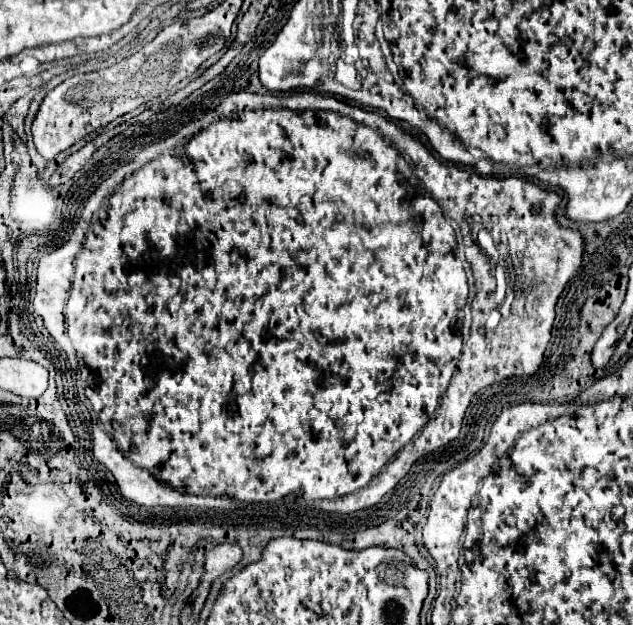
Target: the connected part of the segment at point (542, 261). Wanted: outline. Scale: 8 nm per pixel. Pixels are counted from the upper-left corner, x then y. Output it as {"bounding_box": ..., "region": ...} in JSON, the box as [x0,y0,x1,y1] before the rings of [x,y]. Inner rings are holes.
{"bounding_box":[21,92,583,512],"region":[[[301,92],[301,94],[289,94],[289,96],[270,96],[270,94],[267,94],[267,95],[258,95],[258,94],[257,94],[257,96],[259,96],[259,100],[257,100],[257,102],[261,102],[261,104],[263,104],[263,106],[271,106],[271,108],[293,108],[293,110],[245,110],[245,112],[241,112],[241,114],[237,114],[237,116],[235,116],[235,118],[225,118],[225,120],[219,120],[219,122],[215,122],[215,124],[209,124],[209,128],[205,128],[205,130],[201,130],[201,132],[197,132],[197,134],[193,134],[193,138],[187,138],[187,140],[185,140],[185,142],[179,142],[179,146],[177,146],[177,142],[169,142],[169,140],[167,140],[167,138],[165,138],[165,136],[163,136],[163,138],[155,138],[155,142],[153,142],[153,146],[149,146],[149,150],[141,150],[141,158],[137,158],[137,160],[133,160],[133,162],[129,162],[129,166],[125,166],[125,170],[117,170],[117,174],[113,174],[113,182],[121,182],[121,184],[119,184],[119,186],[117,186],[117,188],[115,188],[115,190],[113,190],[113,194],[109,194],[109,196],[107,196],[107,198],[105,198],[105,200],[103,200],[103,202],[101,202],[101,206],[99,206],[99,210],[97,210],[97,214],[93,214],[93,216],[91,216],[91,226],[89,226],[89,230],[87,230],[87,234],[85,234],[85,240],[83,240],[83,246],[67,246],[67,250],[61,250],[61,254],[45,254],[45,252],[43,252],[43,254],[41,254],[41,258],[37,258],[37,274],[33,274],[33,304],[29,304],[29,306],[27,306],[27,308],[31,308],[31,314],[29,314],[29,316],[25,316],[25,318],[23,318],[23,320],[21,320],[21,334],[23,334],[23,336],[25,336],[25,324],[37,324],[37,316],[41,316],[41,318],[45,318],[45,322],[61,322],[61,326],[57,326],[57,334],[41,334],[41,336],[39,336],[39,338],[37,338],[37,340],[35,340],[35,346],[37,346],[37,362],[39,362],[39,364],[43,364],[43,366],[45,366],[45,368],[47,368],[47,370],[49,370],[49,374],[69,374],[69,378],[65,378],[65,382],[69,382],[69,384],[95,384],[95,394],[93,394],[93,408],[91,408],[91,418],[92,418],[92,438],[93,438],[93,455],[94,455],[94,456],[95,456],[95,458],[97,458],[97,460],[99,460],[99,462],[101,462],[101,464],[105,464],[105,466],[107,466],[107,468],[109,468],[109,470],[111,470],[111,474],[113,474],[113,476],[115,476],[115,480],[117,480],[117,484],[119,484],[119,490],[121,490],[121,494],[123,494],[123,496],[125,496],[125,498],[129,498],[129,500],[133,500],[133,502],[137,502],[137,504],[141,504],[141,506],[161,506],[161,508],[197,508],[197,506],[217,506],[217,498],[209,498],[209,496],[229,496],[229,498],[237,498],[237,500],[243,500],[243,502],[275,502],[275,500],[283,500],[283,498],[285,498],[285,496],[289,496],[289,494],[291,494],[291,496],[303,496],[303,498],[305,498],[305,500],[321,500],[321,498],[339,498],[339,496],[341,496],[341,494],[349,494],[349,496],[345,496],[345,498],[343,498],[343,500],[337,500],[337,502],[335,502],[335,508],[337,508],[337,510],[339,510],[339,512],[355,512],[355,510],[361,510],[361,508],[369,508],[369,506],[375,506],[375,504],[377,504],[377,502],[379,502],[379,498],[383,498],[383,494],[385,494],[385,492],[387,492],[387,490],[391,490],[391,488],[393,488],[393,484],[397,484],[397,482],[399,482],[399,480],[401,480],[401,478],[403,478],[403,474],[405,474],[405,472],[407,472],[407,470],[409,470],[409,466],[411,466],[411,464],[413,464],[413,462],[415,462],[415,460],[417,460],[417,458],[421,458],[421,456],[423,456],[423,454],[427,454],[427,452],[431,452],[431,450],[435,450],[435,448],[439,448],[439,446],[445,446],[445,444],[447,444],[447,442],[449,442],[449,440],[453,440],[453,438],[457,438],[457,434],[459,434],[459,430],[461,430],[461,422],[463,422],[463,414],[465,414],[465,410],[467,410],[467,406],[469,406],[469,402],[471,402],[471,398],[473,398],[473,396],[475,396],[475,394],[477,394],[477,392],[479,392],[479,390],[481,390],[481,388],[485,388],[485,386],[491,386],[491,384],[495,384],[495,382],[501,382],[501,380],[505,380],[505,378],[509,378],[509,376],[531,376],[531,374],[535,374],[535,372],[537,372],[537,368],[539,368],[539,364],[541,364],[541,360],[543,360],[543,352],[545,352],[545,348],[547,348],[547,344],[549,344],[549,340],[551,340],[551,328],[553,328],[553,320],[555,320],[555,304],[557,304],[557,300],[559,300],[559,296],[561,296],[561,292],[563,292],[563,288],[565,288],[565,284],[567,284],[567,282],[569,282],[569,280],[571,280],[571,276],[573,276],[573,274],[575,274],[575,272],[577,272],[577,270],[579,270],[579,268],[581,268],[581,256],[583,256],[583,238],[581,238],[581,234],[579,234],[579,232],[577,232],[577,230],[571,230],[571,228],[561,228],[561,226],[559,226],[559,224],[557,224],[557,222],[555,222],[555,218],[553,218],[553,210],[555,210],[555,206],[557,206],[557,204],[559,204],[559,202],[561,202],[561,198],[559,198],[559,196],[557,196],[557,194],[555,194],[555,192],[547,192],[547,190],[543,190],[543,188],[539,188],[539,186],[537,186],[537,184],[533,184],[533,182],[529,182],[529,180],[521,180],[521,178],[483,178],[483,176],[481,176],[481,174],[477,174],[477,172],[471,172],[471,170],[457,170],[457,166],[451,166],[451,164],[441,164],[441,160],[437,160],[437,158],[435,158],[435,156],[433,156],[433,154],[431,154],[431,152],[429,152],[429,150],[427,150],[427,148],[425,148],[425,144],[423,144],[423,142],[421,142],[421,140],[419,140],[419,138],[417,138],[417,136],[413,136],[413,134],[409,134],[409,132],[407,132],[407,130],[403,130],[403,128],[401,128],[401,126],[395,126],[395,124],[393,124],[393,122],[391,122],[391,120],[387,120],[387,118],[385,118],[385,116],[383,116],[383,114],[381,114],[381,112],[373,112],[373,110],[363,110],[363,108],[361,108],[361,106],[353,106],[353,104],[347,104],[347,102],[343,102],[343,100],[337,100],[337,98],[333,98],[333,96],[323,96],[323,94],[309,94],[309,92]],[[377,130],[381,130],[381,134],[383,134],[383,138],[389,138],[389,142],[393,142],[393,146],[397,146],[397,150],[401,150],[401,154],[399,154],[399,152],[397,152],[397,150],[395,150],[395,148],[393,148],[393,146],[391,146],[391,144],[387,144],[387,142],[385,142],[385,140],[383,140],[383,138],[381,138],[381,134],[379,134],[379,132],[377,132]],[[401,156],[405,156],[405,158],[409,158],[409,160],[411,160],[411,162],[413,162],[413,164],[415,164],[415,174],[417,174],[417,176],[419,176],[419,178],[417,178],[417,176],[415,176],[415,174],[413,174],[413,168],[411,168],[411,166],[409,166],[409,162],[407,162],[407,160],[405,160],[405,158],[401,158]],[[483,228],[485,228],[485,230],[487,230],[487,232],[489,232],[489,234],[491,234],[491,236],[493,236],[493,242],[495,242],[495,246],[492,246],[492,252],[491,252],[491,251],[487,251],[487,250],[485,250],[485,249],[483,249],[483,248],[482,248],[482,247],[481,247],[481,246],[480,246],[480,245],[479,245],[479,242],[478,242],[478,241],[477,241],[477,234],[478,234],[478,232],[479,232],[479,230],[481,230],[481,229],[483,229]],[[499,266],[503,266],[503,270],[507,270],[507,278],[505,278],[505,294],[503,294],[503,296],[501,296],[501,292],[499,292],[499,282],[497,282],[497,274],[495,274],[495,272],[497,272],[497,268],[499,268]],[[495,306],[497,306],[497,310],[499,310],[499,312],[501,312],[501,318],[499,318],[499,322],[497,322],[497,324],[495,324],[495,326],[487,326],[487,318],[489,318],[489,316],[491,316],[491,310],[493,310],[493,308],[495,308]],[[395,454],[397,454],[397,464],[393,464],[393,466],[385,466],[385,464],[387,464],[387,462],[389,462],[389,458],[393,458],[393,456],[395,456]]]}

